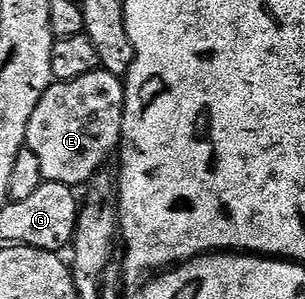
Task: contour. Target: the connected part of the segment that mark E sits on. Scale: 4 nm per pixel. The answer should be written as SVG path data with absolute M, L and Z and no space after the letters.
M99 69L78 76L78 80L65 82L53 81L47 92L38 100L34 116L26 128L26 149L38 156L38 165L42 167L42 176L46 182L66 184L73 188L91 183L93 176L101 173L104 161L117 153L124 119L124 84L121 78Z

